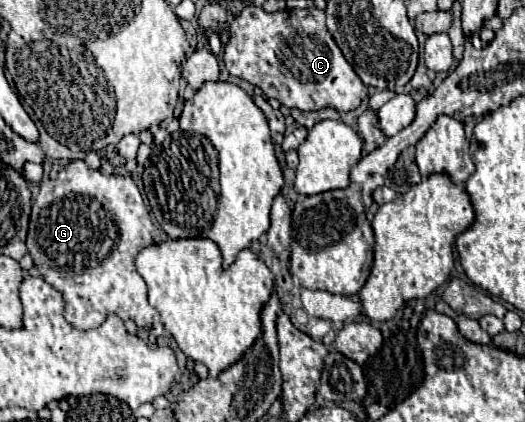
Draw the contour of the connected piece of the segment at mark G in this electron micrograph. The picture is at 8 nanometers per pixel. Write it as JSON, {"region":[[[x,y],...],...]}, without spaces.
{"region":[[[72,159],[56,179],[40,183],[40,193],[32,205],[26,247],[44,281],[62,293],[64,319],[72,327],[94,329],[106,321],[106,315],[114,313],[122,321],[134,321],[140,331],[148,331],[154,325],[156,309],[150,307],[146,299],[146,285],[136,271],[134,259],[144,247],[158,245],[162,239],[164,235],[150,221],[144,199],[130,175],[106,175],[102,171],[88,169],[82,159]]]}

